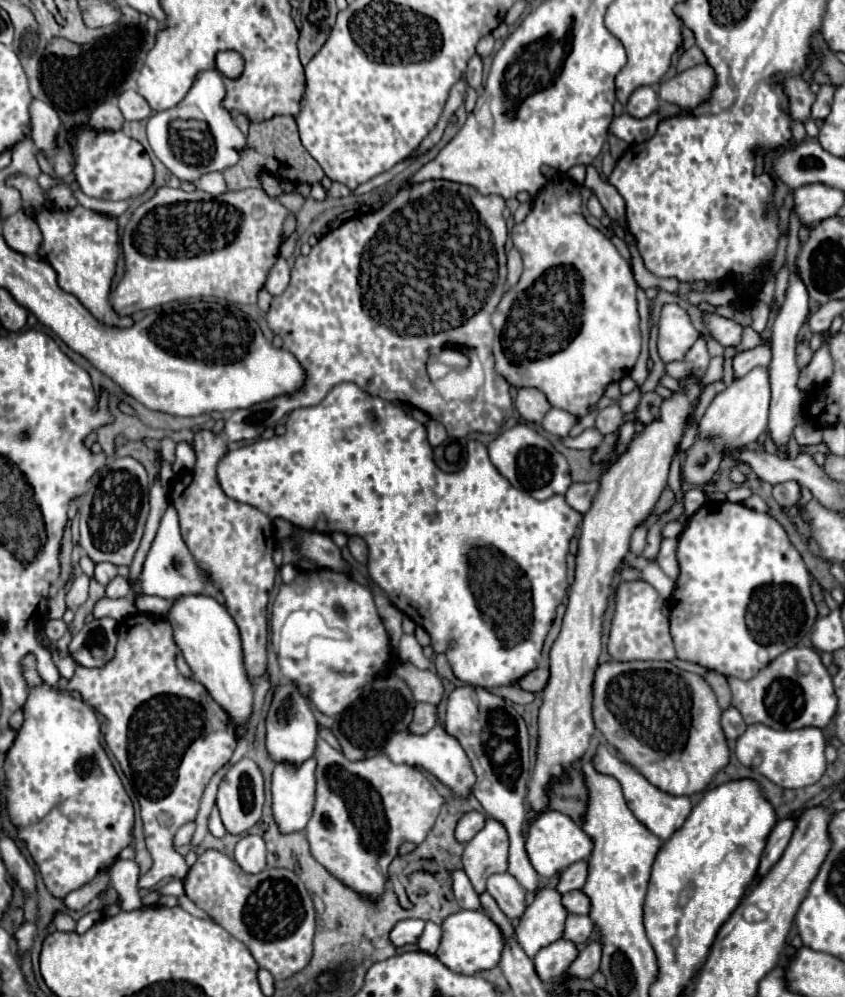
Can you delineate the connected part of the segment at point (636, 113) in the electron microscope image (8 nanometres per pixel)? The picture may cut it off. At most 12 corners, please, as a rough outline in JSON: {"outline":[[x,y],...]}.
{"outline":[[639,87],[625,109],[643,119],[659,107],[653,87]]}

